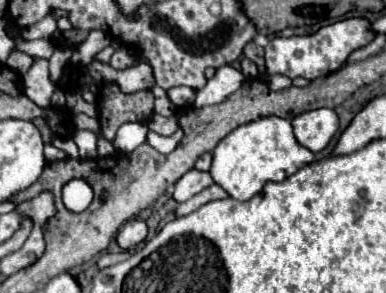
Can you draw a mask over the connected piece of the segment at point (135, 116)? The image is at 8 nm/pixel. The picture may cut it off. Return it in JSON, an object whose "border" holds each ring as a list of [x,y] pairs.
{"border":[[[102,82],[100,92],[98,92],[98,106],[102,108],[102,114],[100,114],[100,130],[102,130],[102,136],[108,142],[112,142],[114,136],[116,136],[116,130],[122,124],[150,120],[150,116],[154,114],[154,94],[150,90],[142,90],[142,92],[134,92],[134,94],[124,94],[116,84]]]}

